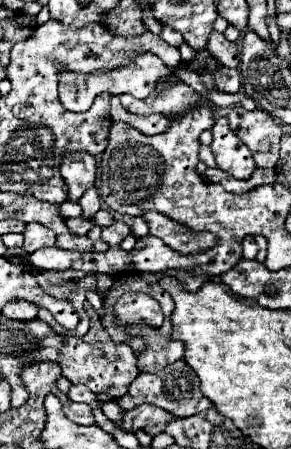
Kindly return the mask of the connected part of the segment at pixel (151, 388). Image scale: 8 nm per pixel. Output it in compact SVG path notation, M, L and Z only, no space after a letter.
M178 360L156 374L138 374L138 378L130 384L128 392L118 400L118 404L124 410L132 410L134 406L144 404L144 402L154 404L162 410L168 410L170 414L176 414L176 416L192 416L192 414L204 412L212 406L212 402L208 398L204 398L200 392L200 380L198 380L196 372L190 370L190 366L184 360Z

